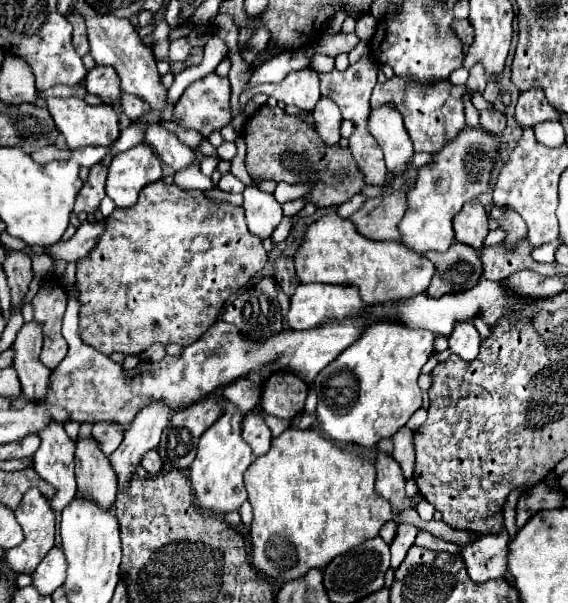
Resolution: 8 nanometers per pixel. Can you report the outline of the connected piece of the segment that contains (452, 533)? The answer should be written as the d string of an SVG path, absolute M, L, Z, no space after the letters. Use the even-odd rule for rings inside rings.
M290 427L272 439L270 451L258 457L252 469L244 473L248 501L254 507L250 557L252 565L266 577L286 583L304 577L310 569L324 569L334 557L374 539L388 521L414 523L458 545L470 545L476 539L478 533L474 531L456 531L444 521L434 519L430 523L422 521L416 509L394 511L392 505L374 491L374 465L334 445L336 443L324 439L314 429L302 431Z

